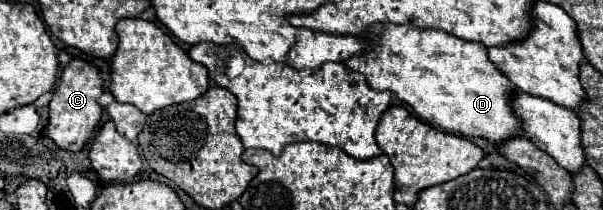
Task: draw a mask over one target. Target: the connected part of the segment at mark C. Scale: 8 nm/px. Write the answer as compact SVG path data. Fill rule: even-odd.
M72 59L60 77L60 85L56 87L52 101L50 101L50 119L48 119L48 127L46 133L50 135L50 139L66 149L66 151L82 151L84 145L92 139L92 135L98 131L98 123L102 117L102 107L98 105L98 97L102 95L102 77L100 71L82 61L82 59Z

